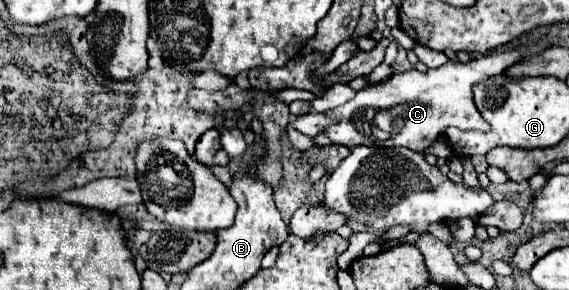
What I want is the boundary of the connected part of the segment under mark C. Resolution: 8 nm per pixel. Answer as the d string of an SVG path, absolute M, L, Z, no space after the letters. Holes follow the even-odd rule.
M540 42L540 44L522 46L522 48L510 50L510 52L484 54L484 56L470 60L468 64L446 62L440 68L428 70L426 74L422 74L414 68L408 72L402 72L402 74L394 74L380 84L372 84L372 86L356 92L356 96L350 102L346 102L344 106L326 110L324 114L328 118L332 118L334 124L324 128L324 134L332 140L332 144L342 144L348 148L354 148L360 144L364 144L364 146L406 146L414 152L424 152L450 126L456 126L462 130L488 130L490 124L486 124L486 120L480 116L478 108L474 106L472 86L478 80L484 80L486 76L502 74L506 70L506 66L510 66L512 62L516 62L528 54L538 54L544 48L548 48L548 46ZM394 108L396 108L396 132L390 134L376 126L376 114L382 110L386 112L386 110L394 110Z

